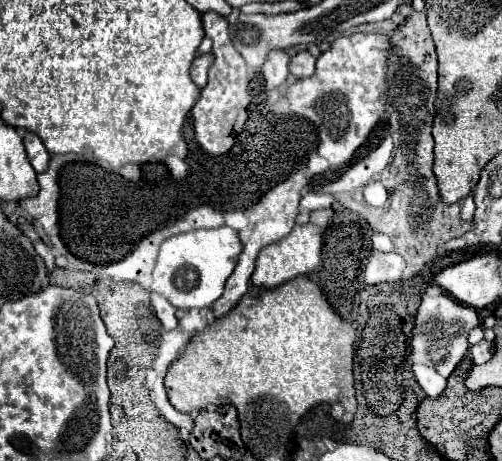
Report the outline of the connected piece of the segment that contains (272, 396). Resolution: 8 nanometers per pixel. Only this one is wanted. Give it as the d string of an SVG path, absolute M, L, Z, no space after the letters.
M298 275L280 289L252 287L252 292L248 291L226 317L218 319L212 327L192 337L186 351L168 369L166 391L172 407L182 413L234 405L238 409L242 441L246 445L286 445L294 425L298 425L302 415L320 403L340 403L344 407L340 421L344 425L352 421L357 410L352 375L354 339L356 329L334 313L320 287L312 279Z

